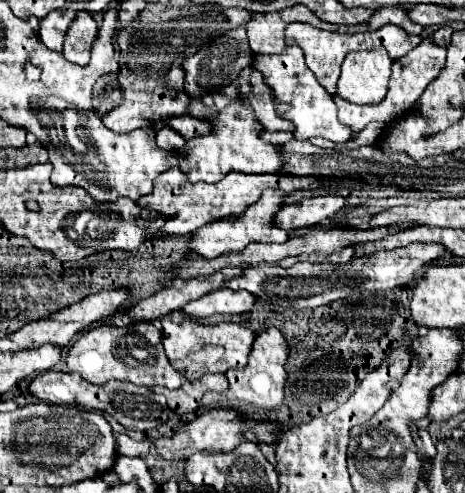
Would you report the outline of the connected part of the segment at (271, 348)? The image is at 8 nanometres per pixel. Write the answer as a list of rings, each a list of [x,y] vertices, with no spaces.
[[[269,327],[261,333],[257,333],[249,359],[247,359],[247,367],[229,369],[225,373],[229,379],[229,395],[239,401],[253,401],[255,405],[259,405],[263,409],[275,409],[277,405],[281,405],[283,387],[285,387],[285,379],[287,379],[287,371],[285,371],[287,355],[289,355],[289,347],[279,329]]]

